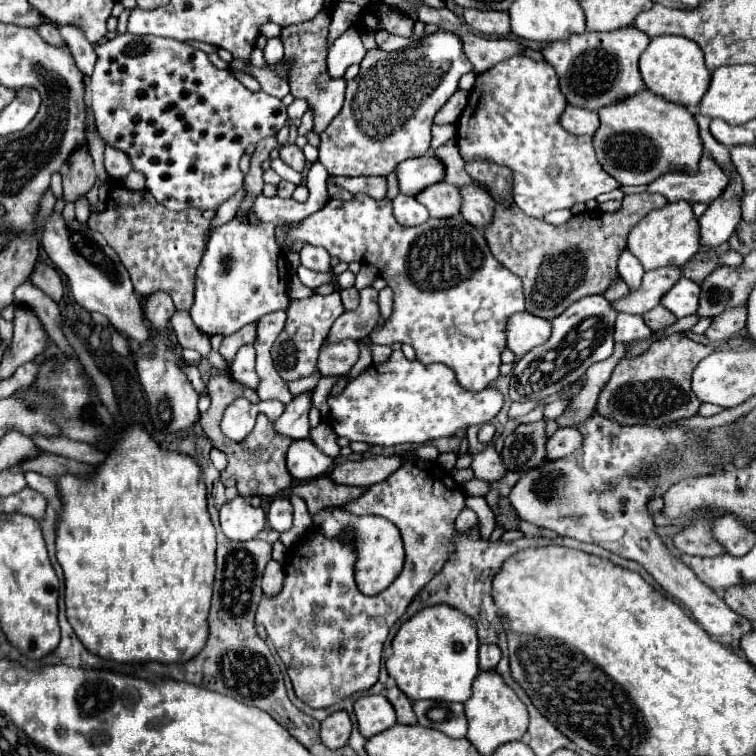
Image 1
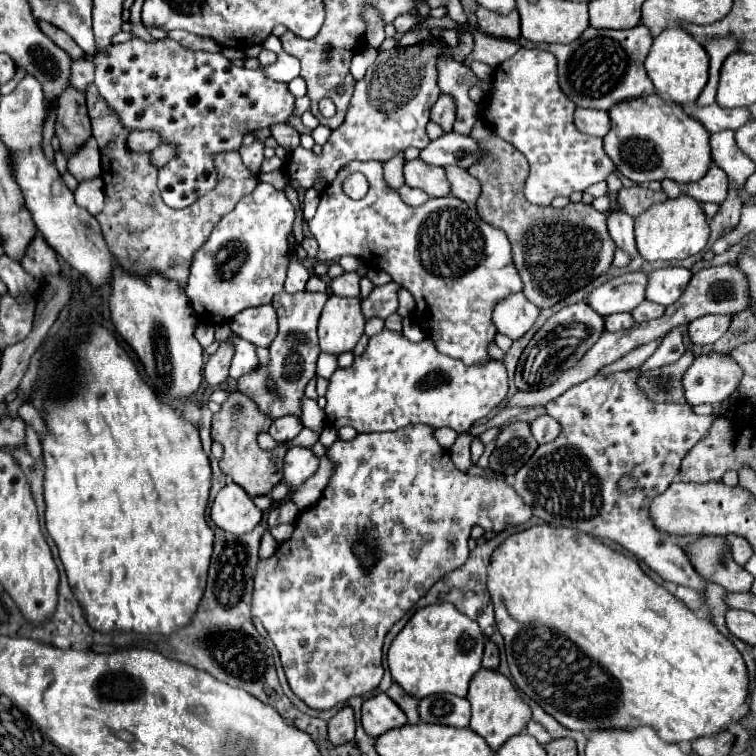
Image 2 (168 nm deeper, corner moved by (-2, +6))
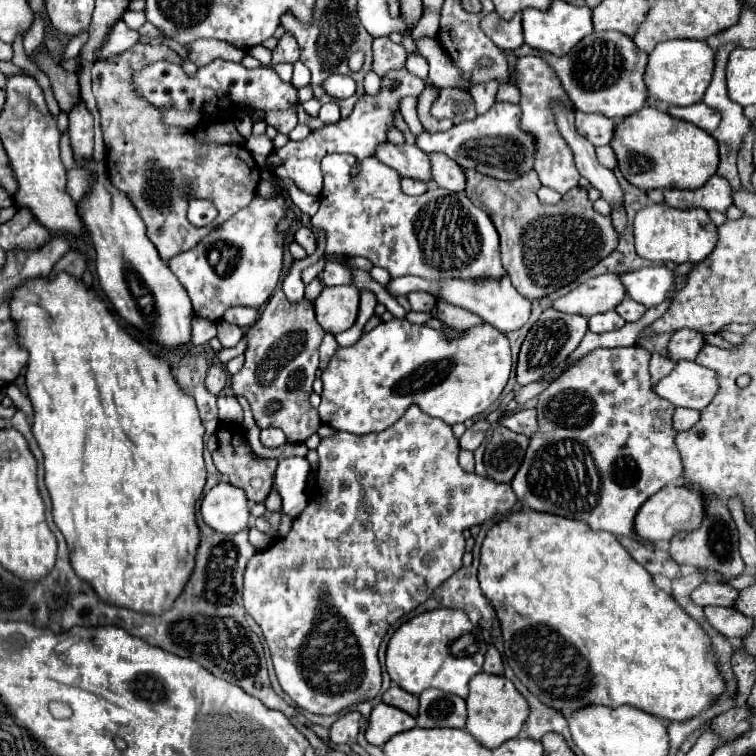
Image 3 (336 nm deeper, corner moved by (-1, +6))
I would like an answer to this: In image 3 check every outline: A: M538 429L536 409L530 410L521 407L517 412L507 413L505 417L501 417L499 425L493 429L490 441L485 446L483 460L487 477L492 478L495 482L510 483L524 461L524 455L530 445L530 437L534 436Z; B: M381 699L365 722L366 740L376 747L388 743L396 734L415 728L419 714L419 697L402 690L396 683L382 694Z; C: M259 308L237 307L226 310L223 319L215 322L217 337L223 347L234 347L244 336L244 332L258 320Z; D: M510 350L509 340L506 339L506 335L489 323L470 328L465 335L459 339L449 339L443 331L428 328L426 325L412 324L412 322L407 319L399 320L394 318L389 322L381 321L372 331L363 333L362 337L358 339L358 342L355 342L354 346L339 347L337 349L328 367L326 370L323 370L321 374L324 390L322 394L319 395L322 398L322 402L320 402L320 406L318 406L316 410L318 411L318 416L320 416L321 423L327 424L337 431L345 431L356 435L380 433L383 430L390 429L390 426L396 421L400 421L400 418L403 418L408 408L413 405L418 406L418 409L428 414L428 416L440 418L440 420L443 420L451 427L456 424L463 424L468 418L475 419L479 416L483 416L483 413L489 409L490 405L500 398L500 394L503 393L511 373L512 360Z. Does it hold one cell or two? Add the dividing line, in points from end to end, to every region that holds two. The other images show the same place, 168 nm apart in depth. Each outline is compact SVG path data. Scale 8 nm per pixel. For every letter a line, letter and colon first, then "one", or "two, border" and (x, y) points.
A: two, border (499, 425), (501, 424), (514, 431), (523, 433), (529, 438)
B: two, border (382, 702), (384, 701), (398, 707), (416, 719)
C: two, border (222, 319), (235, 323), (245, 330)
D: one

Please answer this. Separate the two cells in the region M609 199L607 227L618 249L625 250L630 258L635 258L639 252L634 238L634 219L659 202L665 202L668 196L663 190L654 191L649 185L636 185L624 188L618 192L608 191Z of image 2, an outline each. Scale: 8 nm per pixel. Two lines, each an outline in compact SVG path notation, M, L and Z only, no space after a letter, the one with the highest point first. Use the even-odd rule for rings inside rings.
M636 185L632 188L624 188L618 191L618 205L622 211L635 219L639 214L643 213L659 202L665 202L668 196L663 190L654 191L649 185Z
M608 191L606 197L609 199L609 209L606 210L609 235L614 245L633 259L639 254L634 238L634 219L619 208L618 192Z

